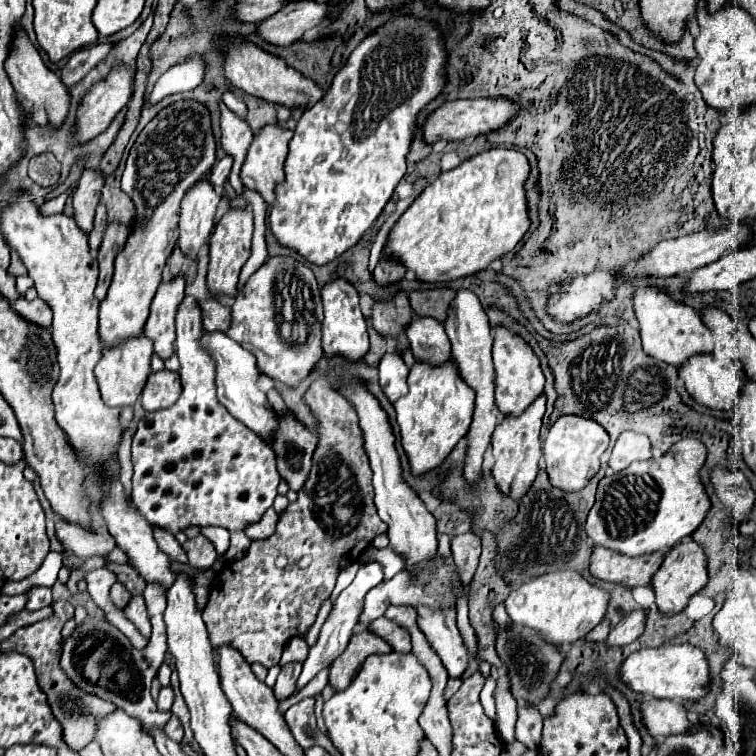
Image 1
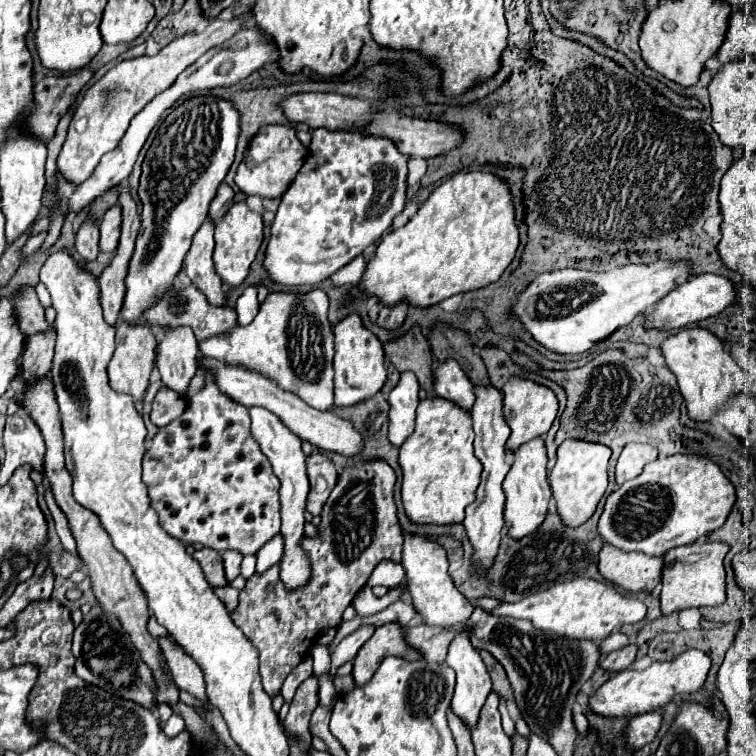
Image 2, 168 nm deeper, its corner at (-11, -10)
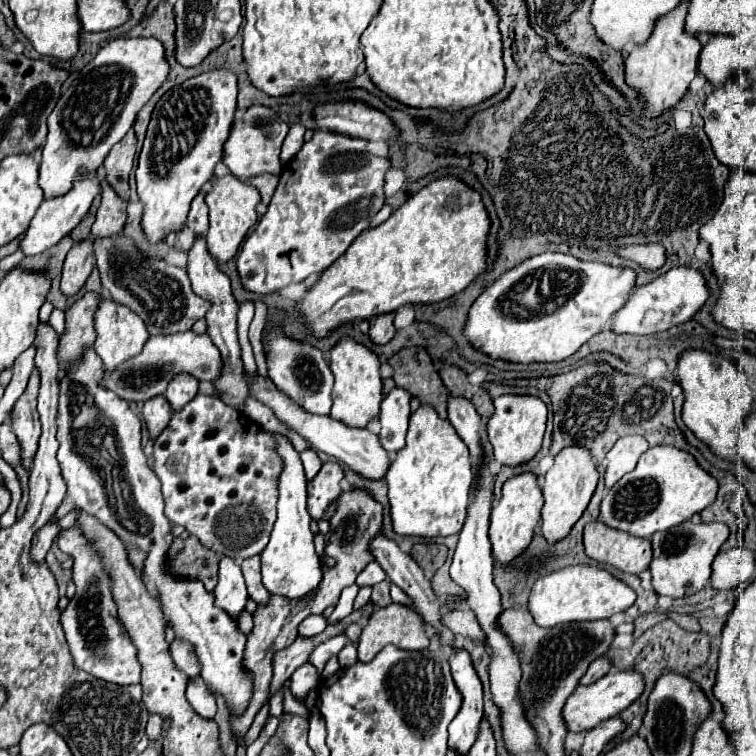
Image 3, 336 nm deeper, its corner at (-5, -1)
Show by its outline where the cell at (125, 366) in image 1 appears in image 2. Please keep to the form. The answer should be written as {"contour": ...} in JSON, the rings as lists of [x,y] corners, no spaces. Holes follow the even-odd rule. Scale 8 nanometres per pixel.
{"contour":[[[118,323],[116,351],[108,365],[110,387],[118,393],[126,393],[126,395],[132,395],[134,399],[142,399],[148,387],[152,367],[154,367],[154,357],[156,357],[156,339],[144,323],[140,323],[140,327],[128,327],[128,323]]]}

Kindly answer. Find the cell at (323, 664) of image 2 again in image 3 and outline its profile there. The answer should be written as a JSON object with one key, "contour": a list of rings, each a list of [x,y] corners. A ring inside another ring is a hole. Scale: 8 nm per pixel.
{"contour":[[[306,662],[302,664],[294,674],[292,674],[292,684],[290,684],[290,690],[292,694],[298,698],[298,700],[306,700],[306,694],[316,686],[316,680],[318,680],[318,672],[314,670],[314,664]]]}

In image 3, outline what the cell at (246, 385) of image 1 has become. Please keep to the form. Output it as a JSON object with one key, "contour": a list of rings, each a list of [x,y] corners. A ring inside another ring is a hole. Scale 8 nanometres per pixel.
{"contour":[[[272,432],[272,438],[276,442],[276,452],[282,458],[282,472],[278,476],[278,520],[274,524],[272,536],[268,546],[262,550],[262,582],[268,588],[268,592],[286,596],[286,598],[302,598],[308,592],[312,592],[320,578],[320,558],[314,550],[312,542],[312,530],[310,530],[310,514],[306,510],[306,474],[300,462],[300,454],[292,446],[292,442],[284,434]]]}

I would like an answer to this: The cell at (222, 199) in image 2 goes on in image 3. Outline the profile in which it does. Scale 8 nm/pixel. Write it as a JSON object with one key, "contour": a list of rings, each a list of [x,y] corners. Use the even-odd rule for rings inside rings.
{"contour":[[[200,192],[194,202],[192,202],[192,208],[190,208],[190,214],[188,214],[188,220],[186,220],[186,226],[190,230],[194,230],[194,234],[206,234],[208,230],[208,206],[204,202],[204,192]]]}

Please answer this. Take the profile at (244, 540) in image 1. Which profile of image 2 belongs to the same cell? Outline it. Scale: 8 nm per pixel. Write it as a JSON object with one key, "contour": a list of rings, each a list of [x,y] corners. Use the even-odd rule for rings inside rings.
{"contour":[[[246,555],[241,563],[241,575],[248,579],[255,573],[256,555]]]}

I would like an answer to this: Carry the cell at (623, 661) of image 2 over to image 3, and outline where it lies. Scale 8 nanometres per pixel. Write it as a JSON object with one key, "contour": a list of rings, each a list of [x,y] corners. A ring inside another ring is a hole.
{"contour":[[[602,656],[602,658],[594,660],[594,662],[588,666],[588,672],[582,676],[580,684],[592,684],[592,682],[596,682],[596,680],[602,678],[610,668],[612,668],[612,662],[610,662],[608,656]]]}

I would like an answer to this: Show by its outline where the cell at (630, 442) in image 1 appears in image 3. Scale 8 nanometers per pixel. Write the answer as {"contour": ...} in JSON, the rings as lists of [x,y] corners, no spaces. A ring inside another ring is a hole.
{"contour":[[[624,436],[620,438],[612,450],[606,454],[608,468],[606,468],[606,488],[614,486],[626,472],[634,470],[640,454],[648,448],[648,442],[644,436]]]}

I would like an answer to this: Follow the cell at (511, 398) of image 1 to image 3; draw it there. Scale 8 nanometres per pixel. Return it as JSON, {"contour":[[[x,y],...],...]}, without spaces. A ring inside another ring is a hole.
{"contour":[[[502,394],[494,400],[494,414],[488,420],[488,440],[494,450],[494,458],[506,466],[518,466],[528,462],[542,446],[546,430],[546,404],[538,396],[516,396]]]}

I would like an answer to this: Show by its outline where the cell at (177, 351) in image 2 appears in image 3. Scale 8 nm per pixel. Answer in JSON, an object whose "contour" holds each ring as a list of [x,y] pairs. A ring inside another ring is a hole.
{"contour":[[[184,372],[184,374],[174,374],[174,378],[168,382],[164,396],[170,400],[170,406],[174,410],[180,410],[186,402],[190,402],[190,398],[194,398],[196,392],[198,392],[198,380]]]}

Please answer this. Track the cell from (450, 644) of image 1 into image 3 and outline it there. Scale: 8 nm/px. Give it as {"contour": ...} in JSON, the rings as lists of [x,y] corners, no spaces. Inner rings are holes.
{"contour":[[[454,648],[450,652],[450,666],[452,678],[462,694],[462,706],[456,718],[450,722],[450,740],[448,746],[466,754],[478,736],[478,722],[484,714],[482,708],[482,682],[472,666],[472,658],[464,648]]]}

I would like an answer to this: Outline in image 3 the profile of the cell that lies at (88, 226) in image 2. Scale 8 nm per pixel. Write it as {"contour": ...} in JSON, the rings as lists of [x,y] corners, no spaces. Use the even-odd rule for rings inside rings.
{"contour":[[[80,240],[76,242],[66,260],[64,260],[64,270],[62,270],[62,284],[60,290],[66,296],[76,294],[82,284],[86,282],[86,278],[90,276],[94,268],[94,248],[92,248],[92,240]]]}

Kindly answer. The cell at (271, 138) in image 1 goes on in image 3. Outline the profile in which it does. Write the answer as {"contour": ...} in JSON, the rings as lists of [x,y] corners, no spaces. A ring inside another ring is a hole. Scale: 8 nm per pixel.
{"contour":[[[254,104],[234,120],[234,128],[224,146],[224,164],[240,180],[250,180],[260,174],[278,176],[282,172],[280,150],[286,134],[288,134],[288,124],[280,120],[280,116],[274,110]]]}

